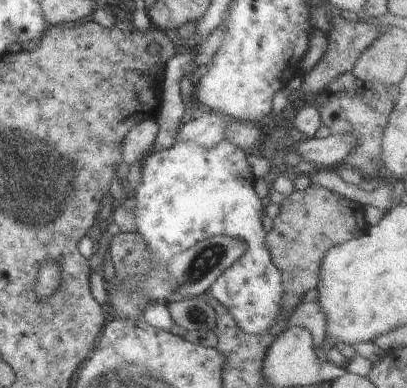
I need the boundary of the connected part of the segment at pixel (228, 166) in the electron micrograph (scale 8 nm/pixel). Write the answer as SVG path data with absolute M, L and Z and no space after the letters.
M223 139L210 150L193 142L176 141L168 150L152 151L146 155L141 165L141 183L133 188L136 193L135 232L146 239L148 248L158 259L156 267L150 272L150 277L139 285L146 293L148 303L151 300L163 303L170 301L174 285L169 279L168 261L171 261L174 255L207 238L225 236L237 238L245 250L243 255L214 281L209 294L228 309L236 324L247 333L263 334L274 324L282 303L282 277L265 245L266 231L262 224L264 205L255 193L255 176L245 157L251 152L253 151L241 151L239 146Z

